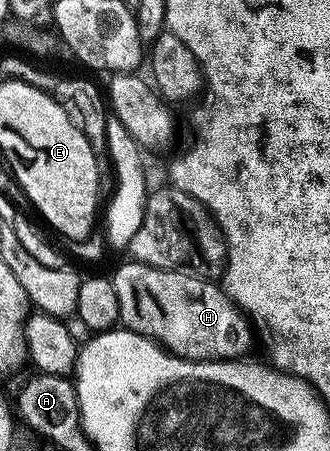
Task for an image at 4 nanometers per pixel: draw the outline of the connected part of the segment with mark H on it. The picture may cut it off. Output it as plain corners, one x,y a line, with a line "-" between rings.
130,263
121,265
110,277
113,290
117,290
122,327
148,336
184,360
226,360
247,354
251,336
253,340
252,325
218,283
182,270

